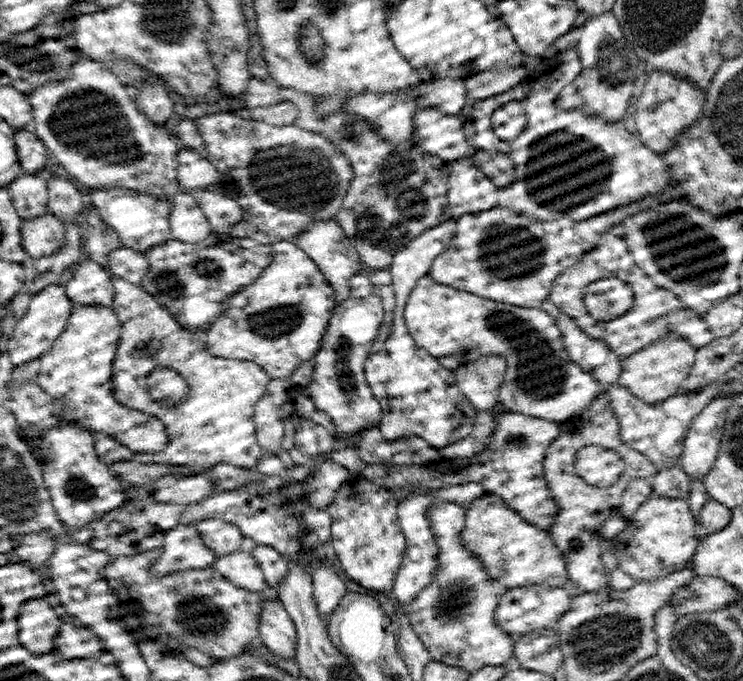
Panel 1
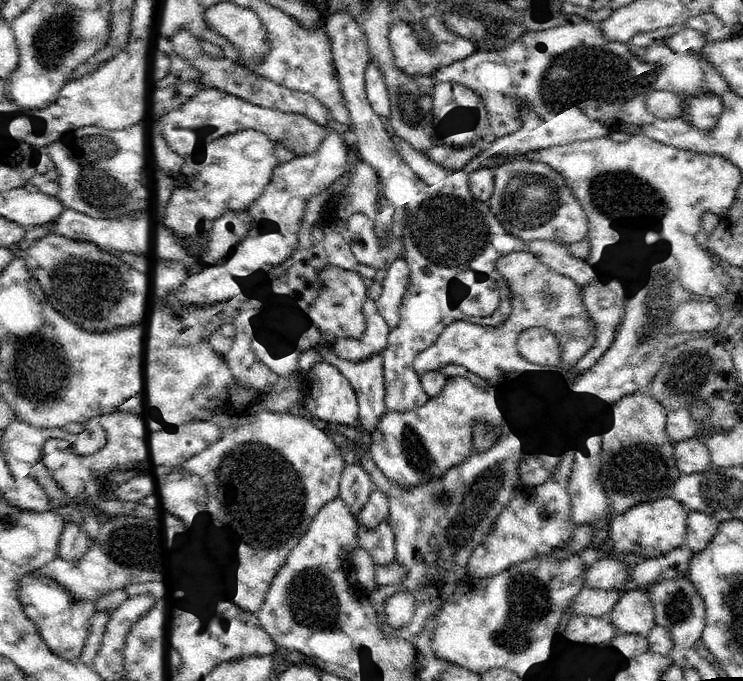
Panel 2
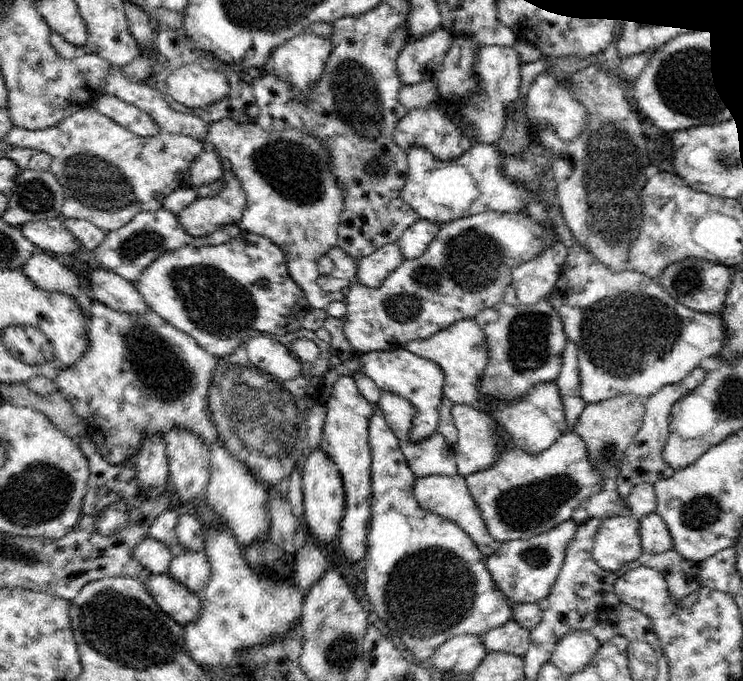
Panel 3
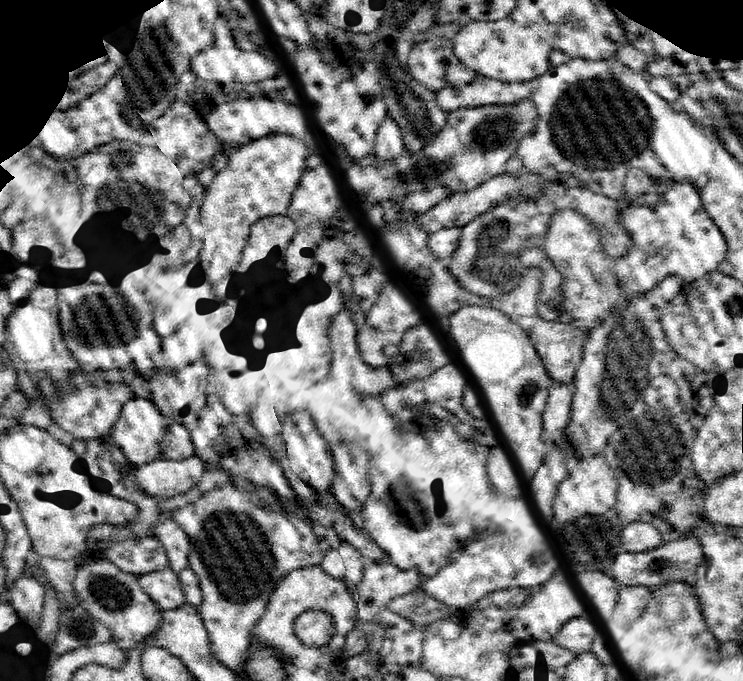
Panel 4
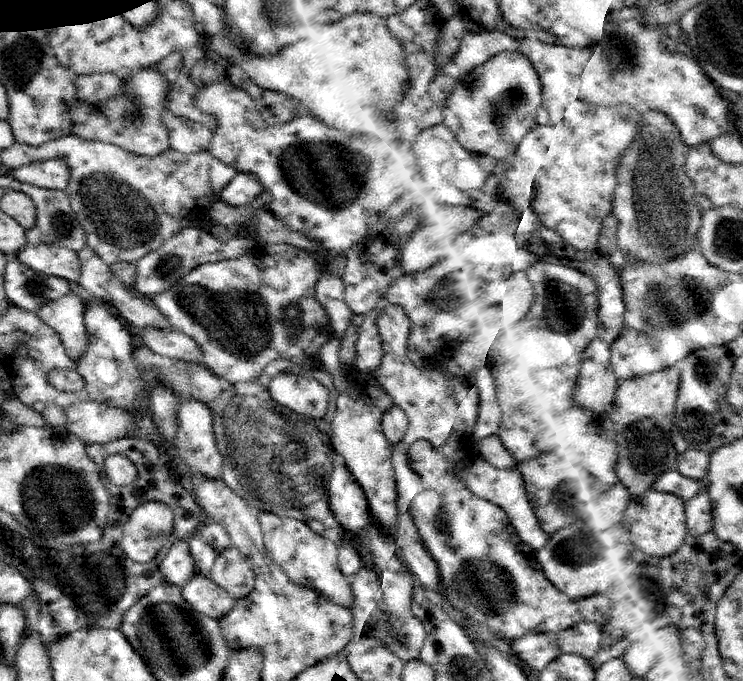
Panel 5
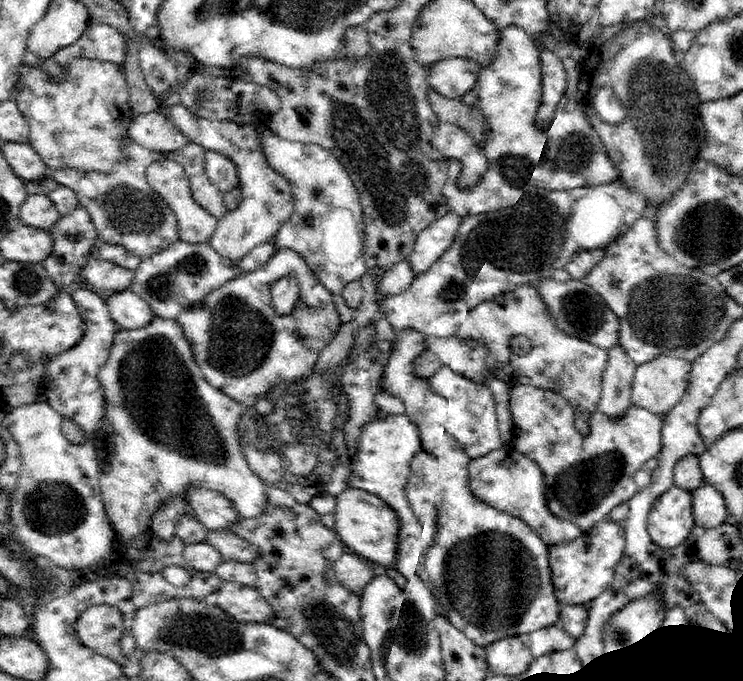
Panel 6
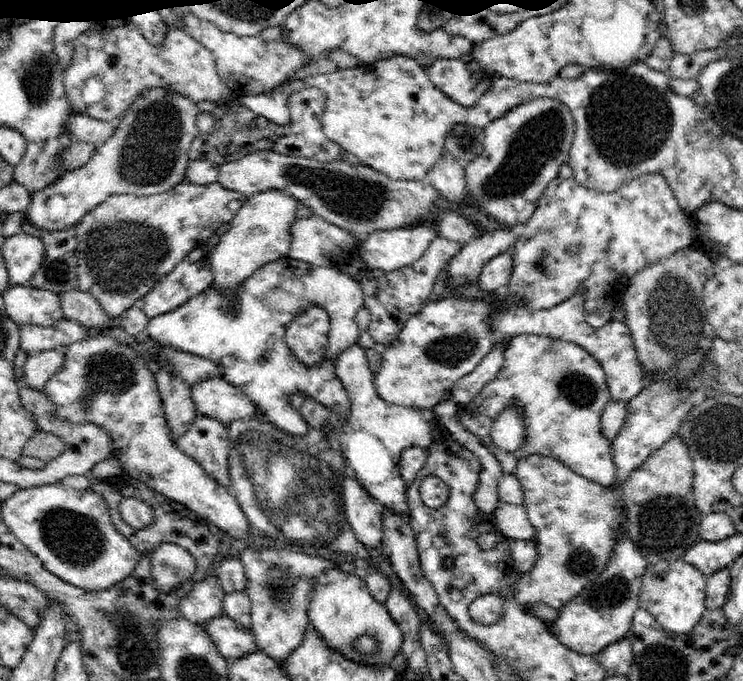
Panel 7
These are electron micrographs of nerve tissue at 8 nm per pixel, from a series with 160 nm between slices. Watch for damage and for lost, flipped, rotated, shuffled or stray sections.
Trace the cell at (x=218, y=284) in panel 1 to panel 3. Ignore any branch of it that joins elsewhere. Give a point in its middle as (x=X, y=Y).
(x=128, y=251)

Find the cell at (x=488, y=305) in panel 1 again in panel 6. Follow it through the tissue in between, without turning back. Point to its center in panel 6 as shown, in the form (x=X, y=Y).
(x=560, y=362)

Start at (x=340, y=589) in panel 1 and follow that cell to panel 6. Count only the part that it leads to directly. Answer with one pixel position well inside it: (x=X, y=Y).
(x=353, y=572)

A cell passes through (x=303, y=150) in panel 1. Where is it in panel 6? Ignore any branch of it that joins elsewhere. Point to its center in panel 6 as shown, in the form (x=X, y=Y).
(x=268, y=201)

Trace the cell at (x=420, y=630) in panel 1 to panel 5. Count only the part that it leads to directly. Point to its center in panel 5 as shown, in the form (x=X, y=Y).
(x=486, y=572)

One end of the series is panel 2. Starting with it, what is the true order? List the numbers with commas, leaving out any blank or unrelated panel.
2, 4, 7, 5, 3, 6, 1

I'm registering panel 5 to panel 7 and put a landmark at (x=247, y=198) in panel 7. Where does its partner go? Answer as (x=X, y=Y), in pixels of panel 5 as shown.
(x=232, y=171)

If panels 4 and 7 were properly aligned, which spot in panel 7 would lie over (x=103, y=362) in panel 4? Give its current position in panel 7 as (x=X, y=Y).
(x=104, y=410)

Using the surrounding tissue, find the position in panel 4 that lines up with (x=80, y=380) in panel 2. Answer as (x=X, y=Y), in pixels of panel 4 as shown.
(x=80, y=393)

